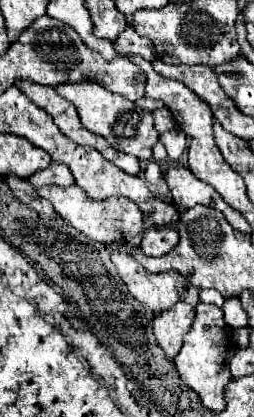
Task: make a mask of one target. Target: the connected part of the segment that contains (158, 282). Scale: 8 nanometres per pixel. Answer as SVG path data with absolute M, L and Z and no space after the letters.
M118 251L112 255L112 263L116 265L116 271L118 271L120 279L126 283L128 291L132 293L132 297L136 297L144 307L152 309L154 313L164 311L164 309L170 309L178 301L184 301L184 303L188 303L192 307L196 307L196 303L200 301L200 297L198 297L200 289L194 287L192 283L188 283L188 279L182 277L180 273L176 273L176 271L168 271L168 273L146 273L142 267L138 267L134 263L134 259L128 253L118 253Z

